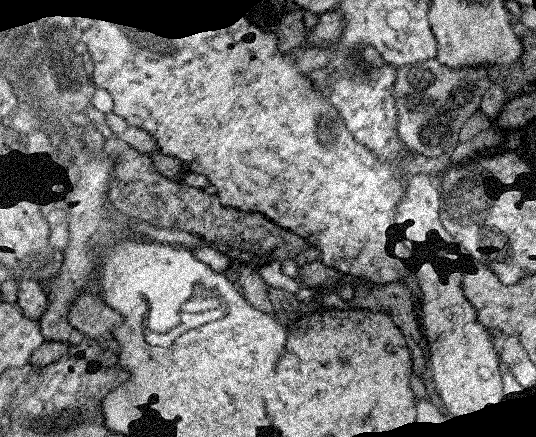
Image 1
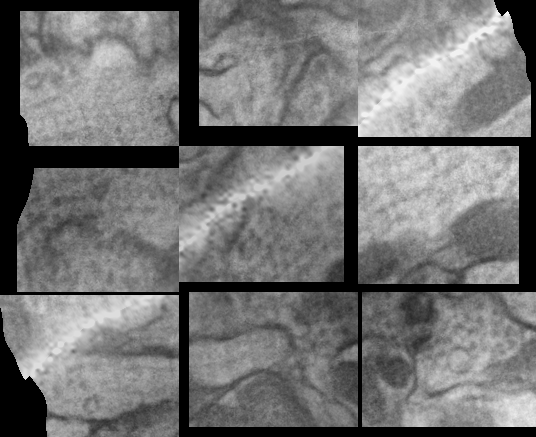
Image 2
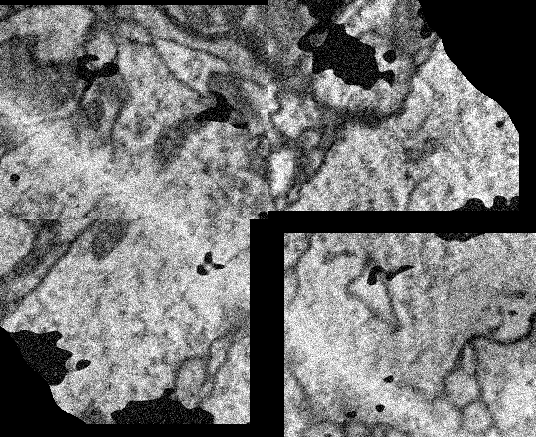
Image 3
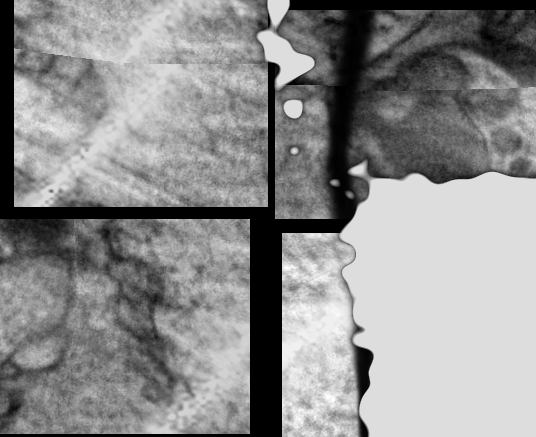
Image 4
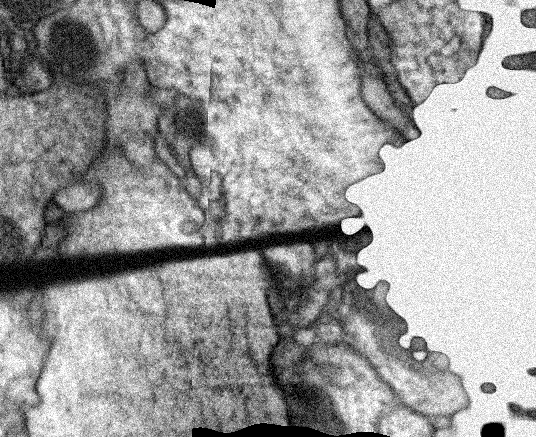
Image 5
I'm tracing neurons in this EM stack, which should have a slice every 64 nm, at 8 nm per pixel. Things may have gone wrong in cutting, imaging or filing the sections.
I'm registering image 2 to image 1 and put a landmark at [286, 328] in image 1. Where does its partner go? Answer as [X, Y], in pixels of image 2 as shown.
[165, 248]

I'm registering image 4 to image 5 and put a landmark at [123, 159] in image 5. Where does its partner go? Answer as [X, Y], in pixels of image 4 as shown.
[85, 325]

